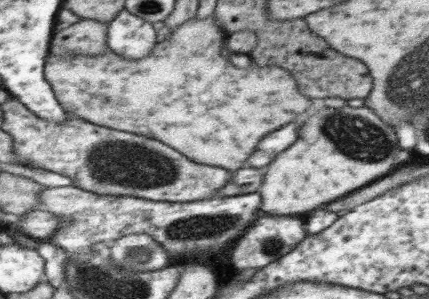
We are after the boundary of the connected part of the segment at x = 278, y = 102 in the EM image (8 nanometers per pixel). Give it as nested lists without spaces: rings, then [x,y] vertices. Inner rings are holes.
[[[167,34],[154,43],[150,55],[142,59],[124,59],[110,50],[100,55],[75,52],[74,57],[48,57],[50,61],[44,67],[44,79],[66,116],[116,131],[160,139],[162,143],[168,143],[168,147],[184,151],[184,155],[196,159],[196,163],[212,163],[212,167],[232,172],[244,168],[248,157],[256,150],[256,143],[264,135],[294,121],[298,114],[311,108],[311,99],[299,93],[290,72],[275,64],[258,66],[251,62],[246,71],[232,67],[220,55],[225,37]],[[226,89],[234,91],[226,97]]]

